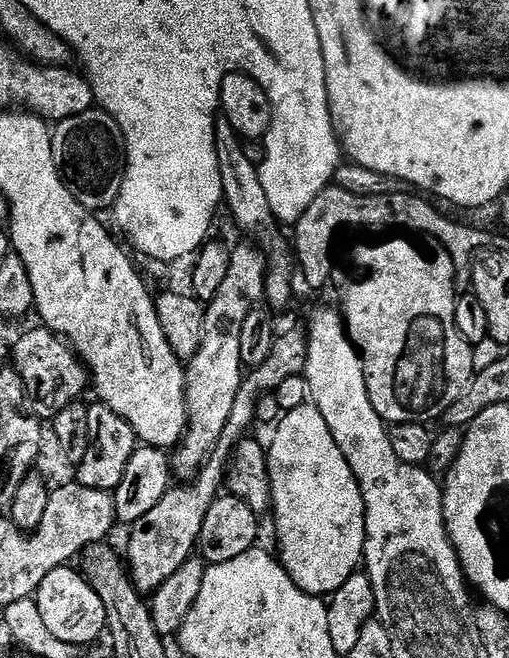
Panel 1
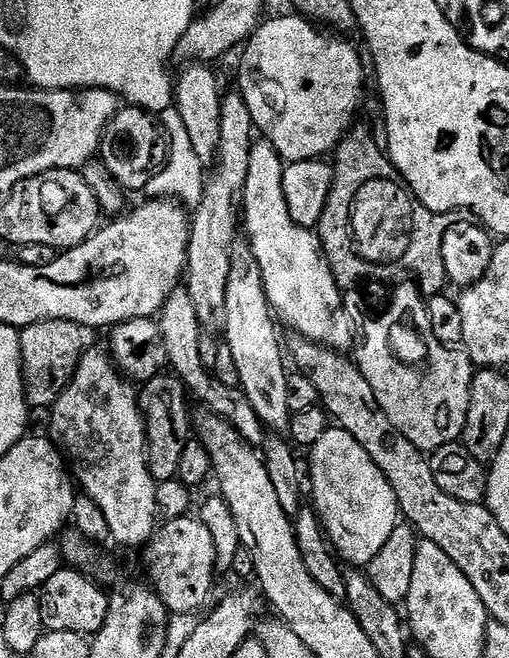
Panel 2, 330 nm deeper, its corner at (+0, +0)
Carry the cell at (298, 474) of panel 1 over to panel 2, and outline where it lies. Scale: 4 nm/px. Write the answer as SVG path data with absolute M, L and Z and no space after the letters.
M339 426L329 427L310 449L312 455L312 500L320 527L335 555L345 565L367 566L386 546L402 513L398 498L382 470L374 466L374 458L354 442Z

